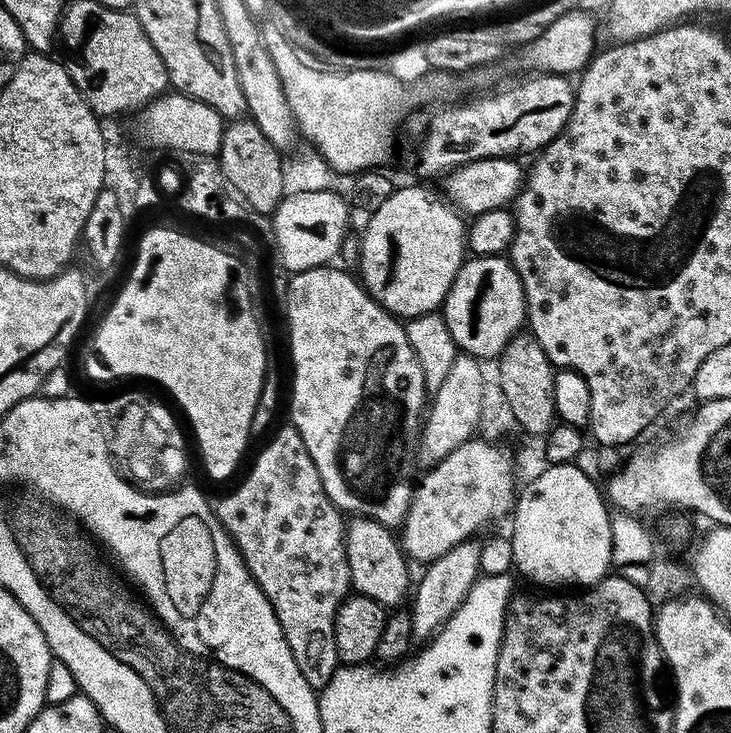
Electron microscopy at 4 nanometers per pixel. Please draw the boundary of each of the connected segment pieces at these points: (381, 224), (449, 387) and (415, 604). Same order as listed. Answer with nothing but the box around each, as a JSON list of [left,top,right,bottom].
[[358,187,466,318],[421,353,483,463],[410,538,482,641]]

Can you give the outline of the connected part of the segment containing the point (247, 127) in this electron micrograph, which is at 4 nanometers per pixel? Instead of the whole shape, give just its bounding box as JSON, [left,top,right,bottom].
[218,118,284,216]

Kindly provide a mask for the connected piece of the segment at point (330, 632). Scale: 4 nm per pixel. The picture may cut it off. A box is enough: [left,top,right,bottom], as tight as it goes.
[215,426,352,690]

